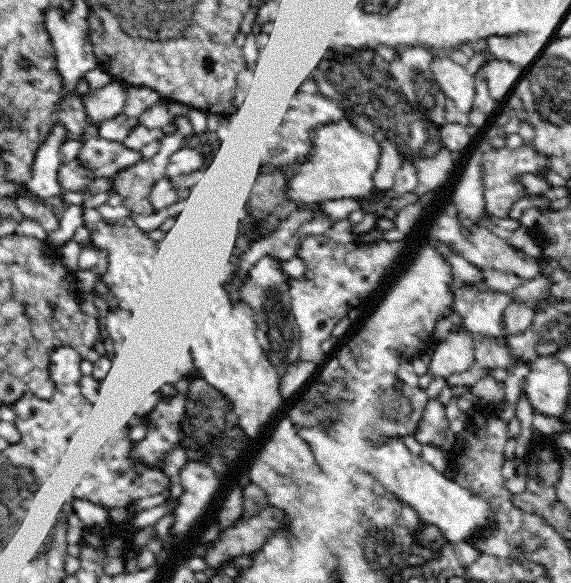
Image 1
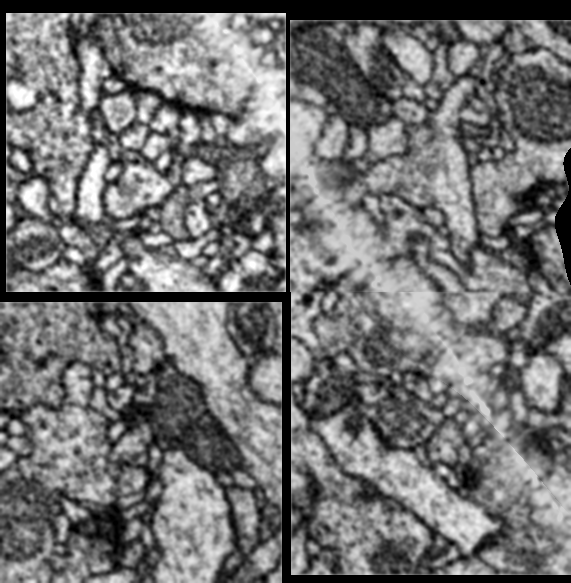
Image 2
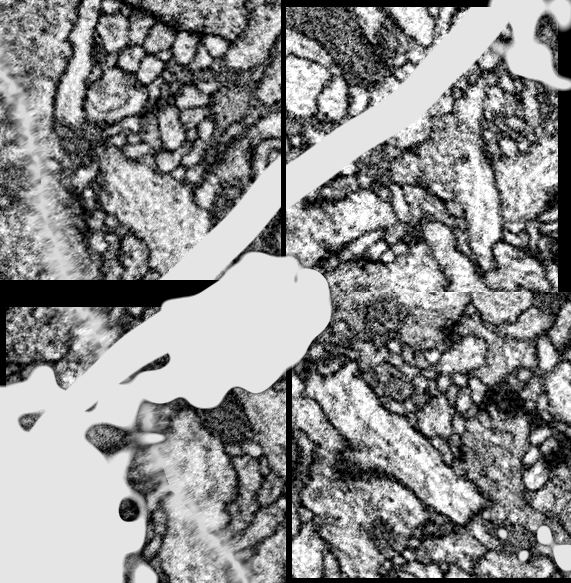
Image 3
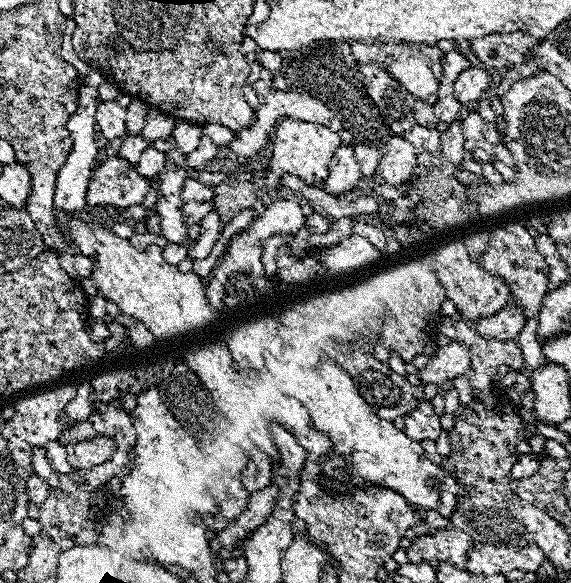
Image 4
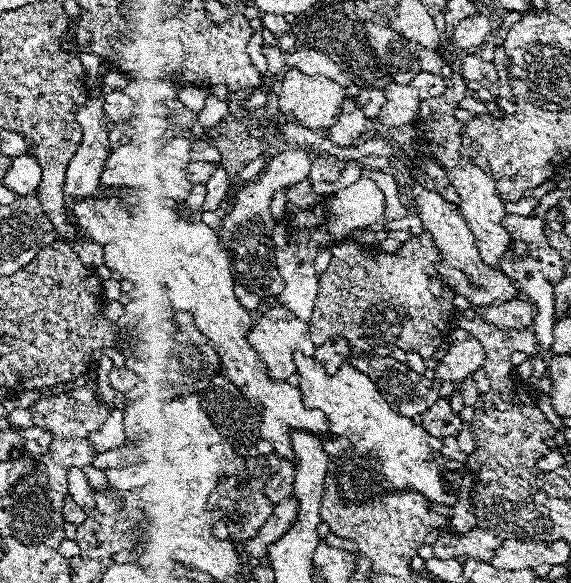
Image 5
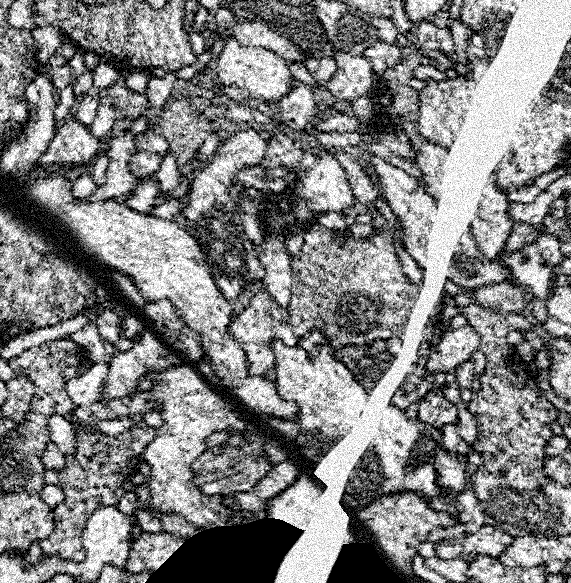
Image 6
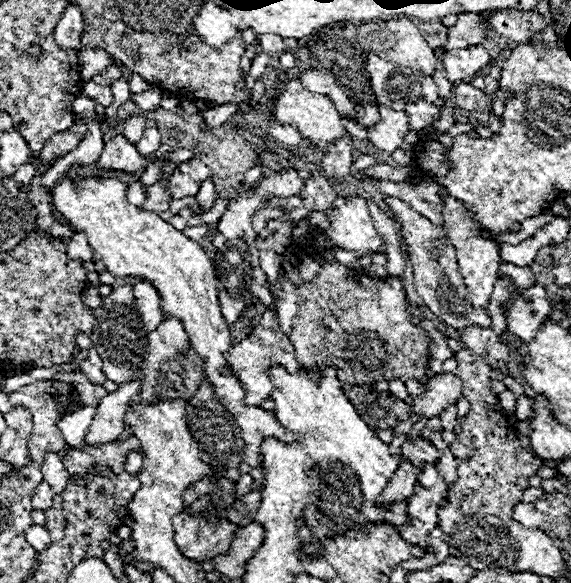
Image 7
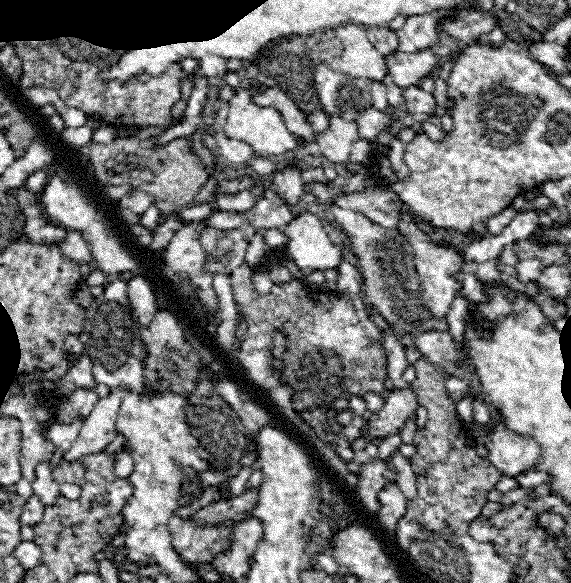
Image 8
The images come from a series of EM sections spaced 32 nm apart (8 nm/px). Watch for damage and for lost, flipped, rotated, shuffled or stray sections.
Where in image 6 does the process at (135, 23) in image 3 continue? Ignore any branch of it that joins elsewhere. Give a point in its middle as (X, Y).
(86, 80)

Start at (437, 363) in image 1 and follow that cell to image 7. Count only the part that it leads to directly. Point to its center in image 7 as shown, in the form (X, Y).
(444, 389)

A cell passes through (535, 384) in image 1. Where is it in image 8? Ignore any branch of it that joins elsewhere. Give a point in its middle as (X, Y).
(512, 454)

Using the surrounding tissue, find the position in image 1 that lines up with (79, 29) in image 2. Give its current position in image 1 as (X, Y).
(59, 19)

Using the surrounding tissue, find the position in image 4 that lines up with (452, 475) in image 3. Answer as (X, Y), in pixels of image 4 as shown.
(440, 473)

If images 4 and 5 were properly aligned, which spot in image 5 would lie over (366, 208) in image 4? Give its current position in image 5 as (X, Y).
(372, 152)

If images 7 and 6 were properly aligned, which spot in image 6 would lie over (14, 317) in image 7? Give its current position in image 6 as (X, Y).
(26, 267)

